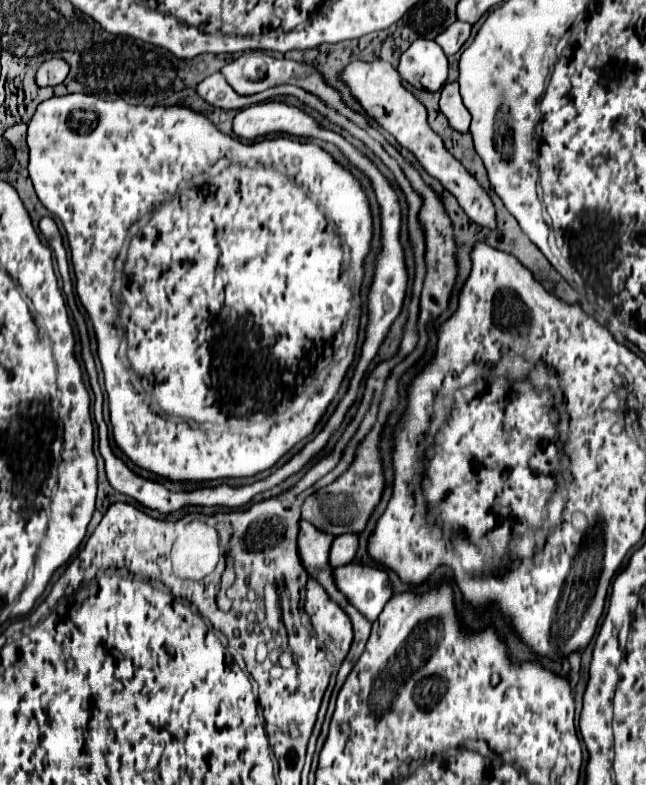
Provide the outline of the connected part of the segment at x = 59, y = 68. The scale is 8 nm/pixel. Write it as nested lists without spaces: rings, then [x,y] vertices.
[[[52,58],[38,68],[36,84],[38,86],[56,86],[56,84],[64,82],[66,76],[68,76],[68,64],[60,58]]]

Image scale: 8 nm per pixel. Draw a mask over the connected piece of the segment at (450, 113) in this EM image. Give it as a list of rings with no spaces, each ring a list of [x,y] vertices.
[[[448,82],[440,92],[440,110],[448,118],[450,126],[458,132],[468,132],[470,126],[470,112],[462,104],[458,82]]]

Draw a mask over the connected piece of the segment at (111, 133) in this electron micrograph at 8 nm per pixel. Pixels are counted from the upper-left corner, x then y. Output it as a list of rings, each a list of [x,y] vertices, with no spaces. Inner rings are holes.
[[[68,94],[68,96],[54,96],[54,98],[50,98],[50,100],[46,100],[46,102],[42,102],[42,104],[40,104],[40,106],[38,106],[38,110],[36,110],[36,112],[34,112],[34,116],[32,116],[32,120],[30,120],[30,122],[28,122],[28,148],[30,148],[30,164],[28,164],[28,172],[30,172],[30,178],[32,178],[32,182],[34,182],[34,188],[36,188],[36,194],[38,194],[38,198],[40,198],[40,202],[42,202],[42,204],[44,204],[44,206],[46,206],[46,208],[48,208],[48,210],[50,210],[50,212],[52,212],[52,214],[54,214],[54,216],[58,216],[58,218],[60,218],[60,220],[62,220],[62,224],[64,224],[64,228],[66,228],[66,234],[68,234],[68,244],[70,244],[70,252],[71,252],[71,256],[70,256],[70,258],[71,258],[71,263],[72,263],[72,266],[74,266],[74,274],[76,274],[76,292],[78,292],[78,298],[80,298],[80,302],[82,302],[82,306],[84,306],[84,308],[86,308],[86,312],[88,312],[88,316],[90,316],[90,320],[92,320],[92,324],[94,324],[94,330],[96,330],[96,338],[98,338],[98,354],[100,354],[100,360],[102,360],[102,370],[104,370],[104,384],[106,384],[106,390],[108,390],[108,400],[110,400],[110,422],[112,422],[112,432],[114,432],[114,440],[116,440],[116,444],[118,444],[118,446],[120,446],[120,448],[122,448],[122,452],[124,452],[124,454],[126,454],[126,456],[128,456],[128,458],[130,458],[130,460],[132,460],[132,462],[134,462],[134,464],[138,464],[138,466],[142,466],[142,468],[146,468],[146,470],[150,470],[150,472],[156,472],[156,474],[158,474],[158,476],[164,476],[164,478],[168,478],[168,480],[174,480],[174,482],[204,482],[204,480],[216,480],[216,478],[244,478],[244,476],[254,476],[254,474],[256,474],[256,472],[262,472],[262,470],[268,470],[268,468],[272,468],[272,466],[274,466],[274,464],[276,464],[276,462],[278,462],[278,460],[280,460],[280,458],[282,458],[282,456],[284,456],[284,454],[286,454],[286,452],[288,452],[288,450],[290,450],[290,448],[292,448],[292,446],[294,446],[294,444],[296,444],[296,442],[300,442],[300,440],[302,440],[302,438],[306,438],[306,436],[308,436],[308,434],[310,434],[310,432],[312,432],[312,430],[314,430],[314,424],[316,424],[316,422],[318,422],[318,420],[320,420],[320,416],[322,416],[322,414],[324,414],[324,410],[326,410],[326,406],[328,406],[328,404],[330,404],[330,402],[332,402],[332,398],[334,398],[334,394],[336,394],[336,390],[338,390],[338,386],[340,386],[340,382],[342,382],[342,378],[345,378],[345,377],[346,377],[346,375],[347,375],[347,373],[348,373],[348,371],[349,371],[349,369],[350,369],[350,367],[351,367],[351,366],[352,366],[352,364],[353,364],[353,362],[354,362],[354,360],[355,360],[355,359],[356,359],[356,356],[355,356],[355,344],[356,344],[356,342],[357,342],[357,337],[358,337],[358,330],[359,330],[359,319],[360,319],[360,315],[361,315],[361,300],[360,300],[360,294],[359,294],[359,291],[360,291],[360,287],[361,287],[361,284],[362,284],[362,280],[363,280],[363,275],[364,275],[364,260],[365,260],[365,257],[366,257],[366,252],[368,252],[368,246],[370,246],[370,236],[372,236],[372,214],[370,214],[370,206],[368,206],[368,198],[366,198],[366,194],[364,194],[364,188],[362,188],[362,186],[360,186],[360,182],[358,182],[358,180],[356,180],[356,178],[354,178],[354,176],[352,176],[352,174],[350,174],[350,172],[348,172],[348,170],[346,170],[346,168],[344,168],[344,166],[340,166],[340,164],[338,164],[338,162],[334,162],[334,158],[332,158],[332,156],[330,156],[330,154],[326,154],[326,152],[324,152],[324,150],[320,150],[320,148],[318,148],[318,146],[316,146],[316,143],[314,143],[314,142],[306,142],[306,143],[303,143],[303,142],[300,142],[300,141],[298,141],[298,140],[295,140],[295,139],[293,139],[293,138],[290,138],[290,137],[288,137],[288,138],[286,138],[286,137],[285,137],[285,136],[277,136],[277,137],[276,137],[276,138],[274,138],[274,139],[267,139],[267,138],[265,138],[265,139],[264,139],[264,140],[262,140],[262,141],[256,141],[256,142],[253,142],[253,143],[251,143],[251,144],[249,144],[249,145],[245,145],[245,144],[242,144],[242,143],[241,143],[241,142],[238,142],[238,140],[234,140],[234,138],[230,138],[230,136],[226,136],[226,134],[222,134],[222,132],[220,132],[220,130],[218,130],[218,128],[216,128],[216,126],[214,126],[214,124],[212,124],[212,122],[210,122],[210,120],[208,120],[208,118],[206,118],[206,116],[202,116],[202,114],[196,114],[196,112],[194,112],[194,110],[190,110],[190,108],[184,108],[184,106],[170,106],[170,108],[164,108],[164,106],[158,106],[158,108],[148,108],[148,106],[130,106],[130,104],[126,104],[126,102],[124,102],[124,100],[114,100],[114,102],[104,102],[104,100],[100,100],[100,98],[96,98],[96,96],[84,96],[84,94]],[[222,156],[228,156],[228,160],[230,160],[230,164],[239,164],[239,165],[242,165],[242,166],[248,166],[248,167],[252,167],[252,166],[253,166],[253,165],[252,165],[252,162],[253,162],[253,161],[259,161],[259,162],[260,162],[260,164],[258,164],[258,166],[256,166],[256,168],[242,168],[242,166],[234,166],[234,170],[230,170],[230,168],[228,168],[228,170],[226,170],[226,174],[222,174],[222,176],[218,176],[218,186],[210,186],[210,184],[206,184],[206,186],[202,186],[202,188],[200,188],[200,190],[198,190],[198,194],[196,194],[196,198],[168,198],[168,196],[176,196],[176,192],[178,192],[178,188],[180,188],[180,184],[182,184],[182,182],[188,182],[188,180],[192,180],[192,178],[194,178],[194,176],[198,176],[198,174],[204,174],[204,172],[210,172],[210,170],[212,170],[212,166],[214,166],[214,164],[216,164],[216,162],[218,162],[218,160],[220,160],[220,158],[222,158]],[[282,168],[288,168],[288,172],[290,172],[290,174],[292,174],[292,176],[288,176],[288,174],[284,174],[284,172],[282,172]],[[146,216],[150,216],[150,220],[148,220],[148,222],[146,222],[146,226],[144,226],[144,228],[142,228],[142,234],[140,234],[140,236],[134,236],[134,238],[132,238],[132,240],[130,240],[130,248],[128,248],[128,260],[130,260],[130,262],[126,262],[126,276],[128,276],[128,284],[126,284],[126,288],[120,288],[120,302],[124,302],[124,306],[122,306],[122,320],[118,320],[118,316],[120,316],[120,314],[118,314],[118,310],[120,310],[120,308],[118,308],[118,298],[116,298],[116,294],[114,294],[114,292],[112,292],[112,284],[114,284],[114,262],[116,262],[116,258],[118,258],[118,254],[120,254],[120,250],[122,250],[122,248],[124,248],[124,242],[126,242],[126,238],[128,238],[128,230],[130,230],[130,228],[132,228],[132,226],[134,226],[134,224],[138,224],[138,222],[140,222],[140,220],[142,220],[142,218],[146,218]],[[122,334],[124,334],[124,336],[126,336],[126,340],[128,340],[128,344],[130,344],[130,346],[128,346],[128,360],[130,360],[130,362],[124,362],[124,360],[122,360],[122,358],[118,358],[118,350],[120,350],[120,344],[122,344],[122,340],[124,340],[124,338],[122,338]],[[130,370],[132,370],[132,371],[133,371],[133,372],[134,372],[134,374],[135,374],[135,377],[137,377],[137,379],[139,379],[139,380],[140,380],[140,382],[141,382],[141,386],[142,386],[142,391],[143,391],[143,392],[147,392],[147,393],[150,393],[150,394],[154,394],[154,397],[155,397],[155,401],[152,401],[152,402],[151,402],[151,403],[152,403],[152,407],[151,407],[151,410],[150,410],[150,406],[148,406],[148,404],[146,404],[146,402],[144,402],[144,394],[140,394],[140,392],[136,392],[136,388],[134,388],[134,386],[132,386],[132,380],[130,380]],[[228,370],[274,370],[274,372],[276,372],[276,370],[284,370],[284,380],[288,380],[288,374],[296,374],[296,372],[299,372],[299,382],[296,382],[296,384],[295,384],[295,386],[294,386],[294,391],[293,391],[293,392],[292,392],[292,395],[291,395],[291,396],[290,396],[290,397],[289,397],[289,398],[285,398],[285,397],[279,397],[279,395],[278,395],[278,394],[282,394],[282,384],[280,384],[280,382],[282,382],[282,380],[278,380],[278,376],[276,376],[276,382],[272,382],[272,384],[270,384],[270,378],[274,378],[274,376],[272,376],[272,374],[274,374],[274,372],[270,372],[270,374],[268,374],[268,376],[250,376],[250,372],[246,372],[246,374],[244,374],[244,376],[238,376],[238,384],[236,384],[236,386],[228,386]],[[226,392],[230,392],[230,394],[232,394],[232,398],[234,398],[234,404],[232,404],[232,406],[230,406],[230,410],[228,410],[228,408],[222,408],[222,394],[226,394]],[[242,402],[243,402],[243,403],[244,403],[244,407],[245,407],[245,408],[246,408],[246,411],[247,411],[247,414],[246,414],[246,416],[244,416],[244,420],[243,420],[243,417],[238,417],[238,416],[236,416],[236,417],[235,417],[235,415],[231,415],[231,416],[230,416],[230,417],[229,417],[229,418],[228,418],[228,420],[227,420],[227,424],[224,424],[224,426],[222,426],[222,428],[219,428],[219,429],[222,429],[222,430],[210,430],[210,426],[196,426],[196,422],[226,422],[226,412],[232,412],[232,414],[240,414],[240,406],[242,406]],[[255,402],[258,402],[258,404],[262,404],[262,412],[261,412],[261,413],[255,413],[255,414],[254,414],[254,413],[252,413],[252,411],[253,411],[253,407],[254,407],[254,404],[255,404]]]

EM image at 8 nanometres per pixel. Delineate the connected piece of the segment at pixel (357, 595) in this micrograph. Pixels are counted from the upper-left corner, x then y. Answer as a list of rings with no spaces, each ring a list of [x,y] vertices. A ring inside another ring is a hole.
[[[350,562],[334,568],[334,584],[348,598],[348,602],[370,622],[378,618],[384,604],[392,596],[388,574],[366,564]]]

